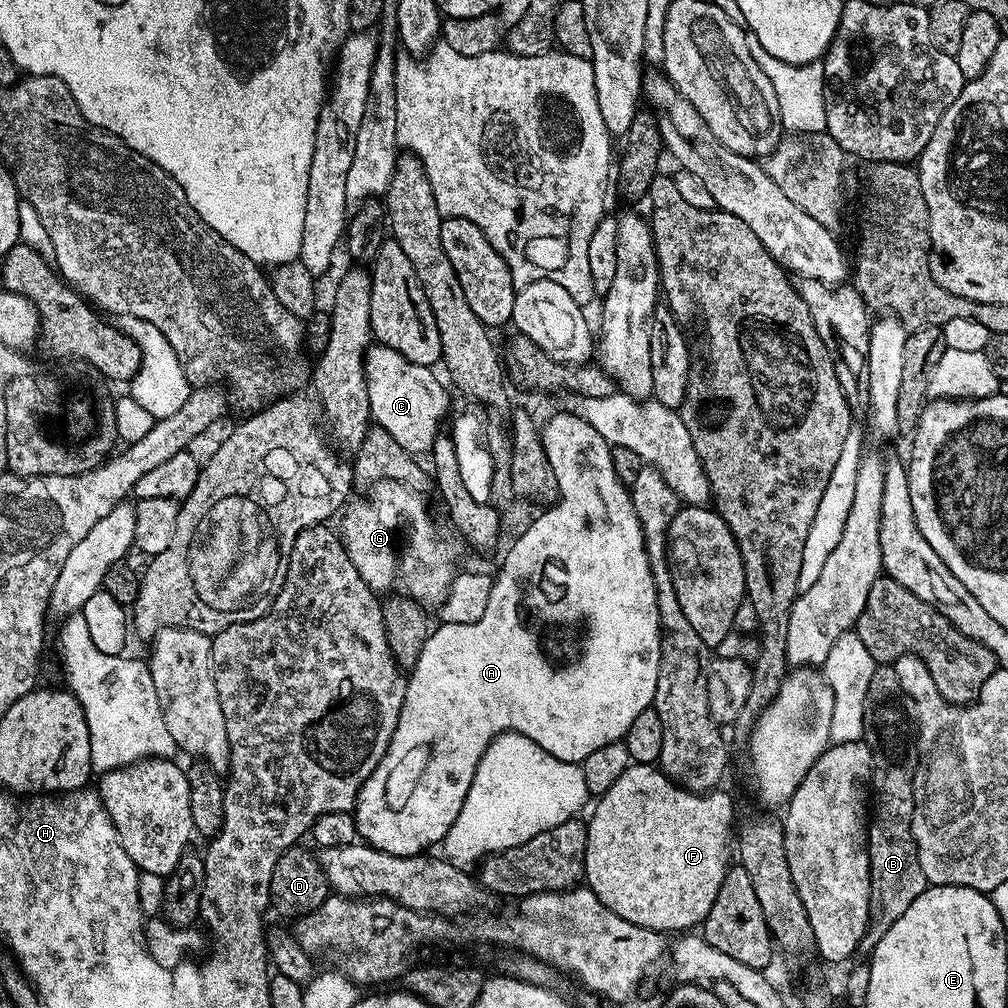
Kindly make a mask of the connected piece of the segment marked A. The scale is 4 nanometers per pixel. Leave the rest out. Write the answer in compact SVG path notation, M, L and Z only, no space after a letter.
M564 410L564 412L558 413L557 416L550 417L548 421L543 421L540 437L542 438L542 446L548 449L550 466L554 466L554 478L558 485L558 499L551 506L545 507L548 509L509 546L508 553L505 554L504 561L500 564L500 569L494 572L490 598L486 604L486 614L482 614L482 618L478 618L478 622L440 624L429 631L426 646L422 646L422 654L418 654L418 662L410 669L410 675L407 677L408 685L406 686L406 694L402 702L398 726L390 738L390 746L386 750L382 762L378 762L378 766L370 774L370 778L366 778L366 782L360 788L360 793L356 795L354 815L356 817L357 837L363 843L371 846L371 848L377 848L391 856L419 856L427 853L429 850L435 849L432 847L435 844L437 847L443 841L444 835L450 830L450 826L454 826L454 818L458 818L458 814L462 810L462 802L466 802L466 794L470 794L470 782L474 782L474 774L478 770L478 762L482 762L482 754L486 754L486 746L490 746L490 742L495 736L501 736L504 732L517 732L526 738L530 738L530 742L538 742L538 746L542 746L542 750L546 750L546 754L550 754L562 762L580 764L582 760L586 759L588 754L593 754L594 750L599 750L602 746L606 746L608 743L614 743L616 740L623 740L626 730L630 730L630 722L634 722L634 718L638 718L638 714L642 714L642 710L653 707L656 698L656 687L658 686L658 666L660 665L660 615L658 614L658 598L654 594L654 578L650 574L650 562L646 558L646 546L642 538L642 526L638 522L638 516L634 514L634 506L632 505L632 497L629 489L624 487L614 472L612 449L604 441L602 434L598 434L598 430L594 430L594 426L590 426L590 422L578 418L570 410Z

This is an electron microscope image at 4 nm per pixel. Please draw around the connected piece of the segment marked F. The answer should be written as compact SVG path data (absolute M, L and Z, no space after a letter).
M651 764L628 765L628 769L603 796L595 801L596 809L592 817L587 817L588 833L586 834L586 854L584 855L583 883L604 903L607 908L614 910L618 918L626 918L626 922L634 922L634 926L649 928L655 932L665 934L684 934L695 926L703 925L704 919L710 914L710 906L714 906L714 898L718 898L718 886L722 886L722 878L727 874L730 861L728 861L728 843L734 840L734 824L732 828L732 800L721 790L711 792L691 792L681 788L679 784L669 780L659 767Z

